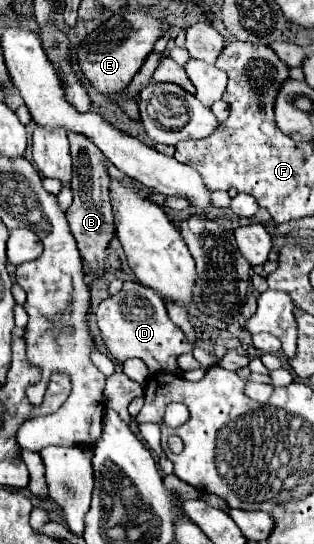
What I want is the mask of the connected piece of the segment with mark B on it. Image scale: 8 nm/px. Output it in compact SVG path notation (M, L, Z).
M69 132L69 144L71 144L71 158L73 158L73 184L71 184L73 204L67 210L67 222L77 242L77 250L85 262L85 270L91 272L95 278L101 278L105 272L107 246L115 236L113 212L111 212L111 202L109 202L111 178L103 164L105 156L89 138Z

